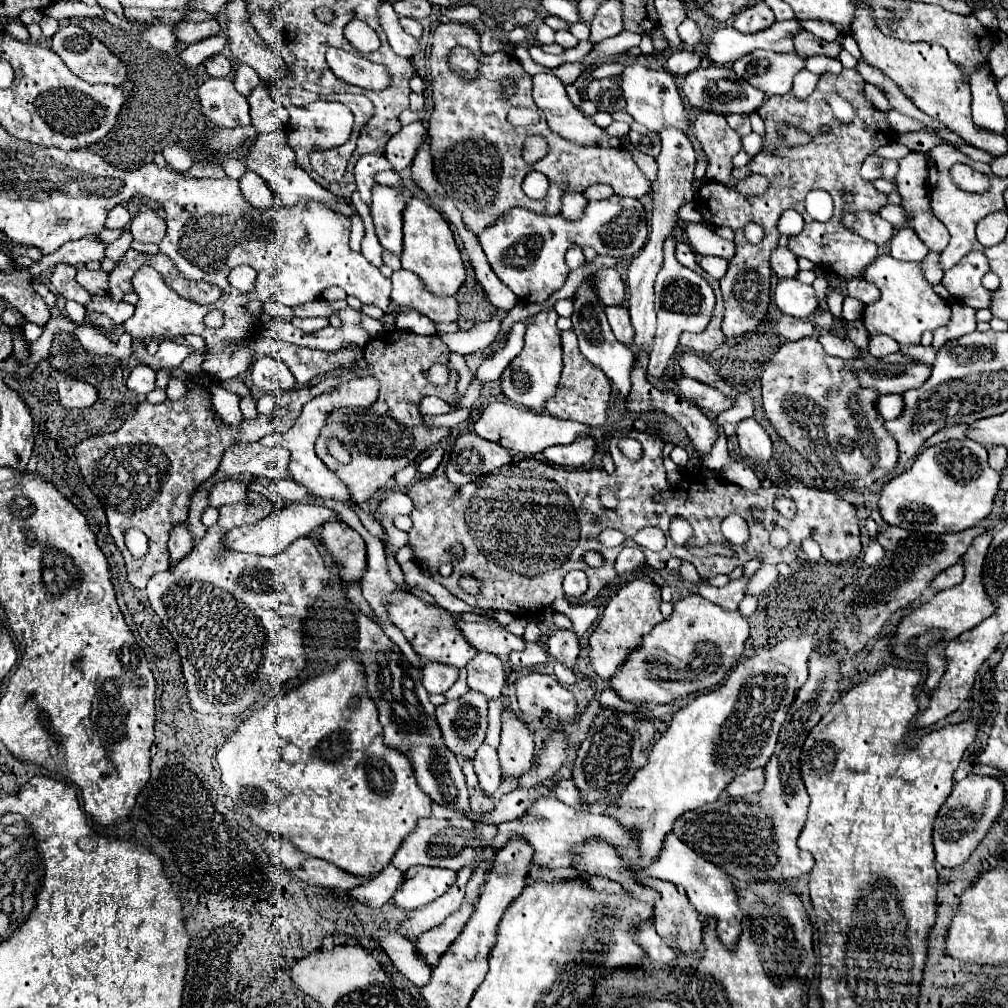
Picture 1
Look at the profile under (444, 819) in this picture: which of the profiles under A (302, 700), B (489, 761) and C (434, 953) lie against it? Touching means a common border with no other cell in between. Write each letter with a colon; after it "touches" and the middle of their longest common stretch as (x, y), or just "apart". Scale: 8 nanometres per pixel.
A: touches (404, 839)
B: apart
C: touches (486, 861)

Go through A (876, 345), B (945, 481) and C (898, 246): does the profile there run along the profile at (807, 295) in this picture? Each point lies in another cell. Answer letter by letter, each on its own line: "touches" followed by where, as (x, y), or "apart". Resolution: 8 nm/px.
A: apart
B: apart
C: apart

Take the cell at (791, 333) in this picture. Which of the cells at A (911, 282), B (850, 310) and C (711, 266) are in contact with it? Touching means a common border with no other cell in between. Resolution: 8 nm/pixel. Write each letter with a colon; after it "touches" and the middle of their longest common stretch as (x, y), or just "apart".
A: apart
B: apart
C: apart

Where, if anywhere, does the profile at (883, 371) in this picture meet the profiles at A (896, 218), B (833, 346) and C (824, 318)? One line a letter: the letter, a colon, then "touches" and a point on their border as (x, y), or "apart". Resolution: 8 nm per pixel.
A: apart
B: touches (857, 357)
C: apart

